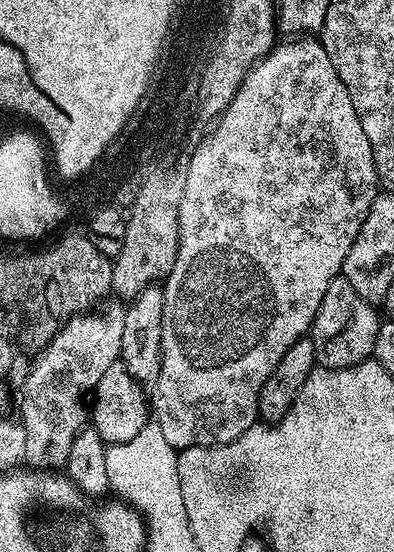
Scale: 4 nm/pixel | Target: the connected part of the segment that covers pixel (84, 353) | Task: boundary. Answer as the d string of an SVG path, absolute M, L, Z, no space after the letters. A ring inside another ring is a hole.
M106 301L96 312L70 318L36 355L37 363L30 368L21 386L19 421L25 429L25 462L32 469L64 467L75 435L87 422L87 406L81 403L85 393L87 398L90 392L96 391L103 372L121 357L125 306L120 301L112 301Z

